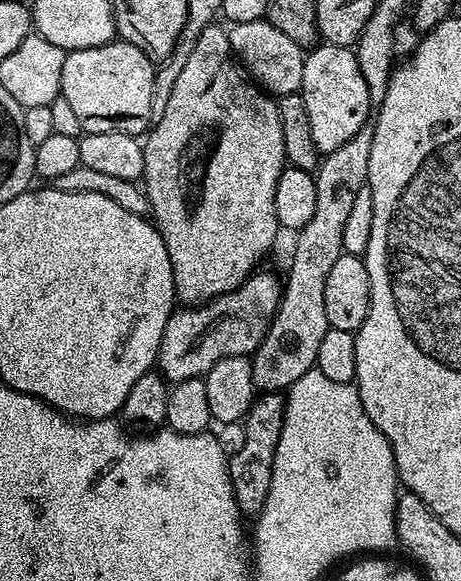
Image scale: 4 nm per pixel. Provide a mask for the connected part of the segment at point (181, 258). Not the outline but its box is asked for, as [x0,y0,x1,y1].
[141,23,287,307]

